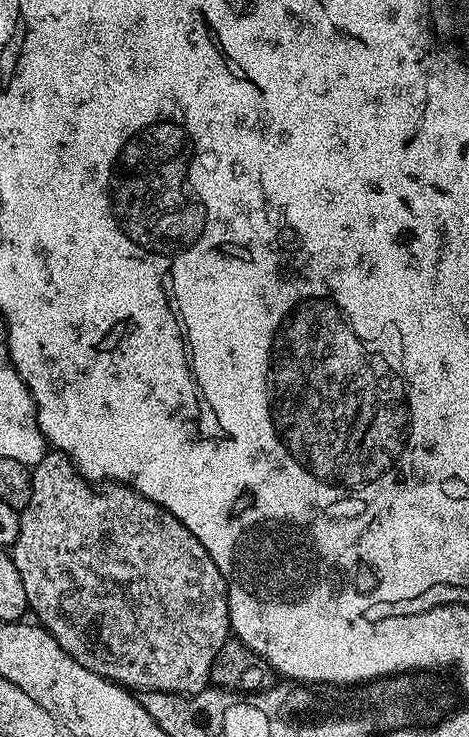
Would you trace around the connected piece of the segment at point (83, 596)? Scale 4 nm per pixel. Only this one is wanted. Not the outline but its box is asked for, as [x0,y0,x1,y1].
[10,450,230,696]

